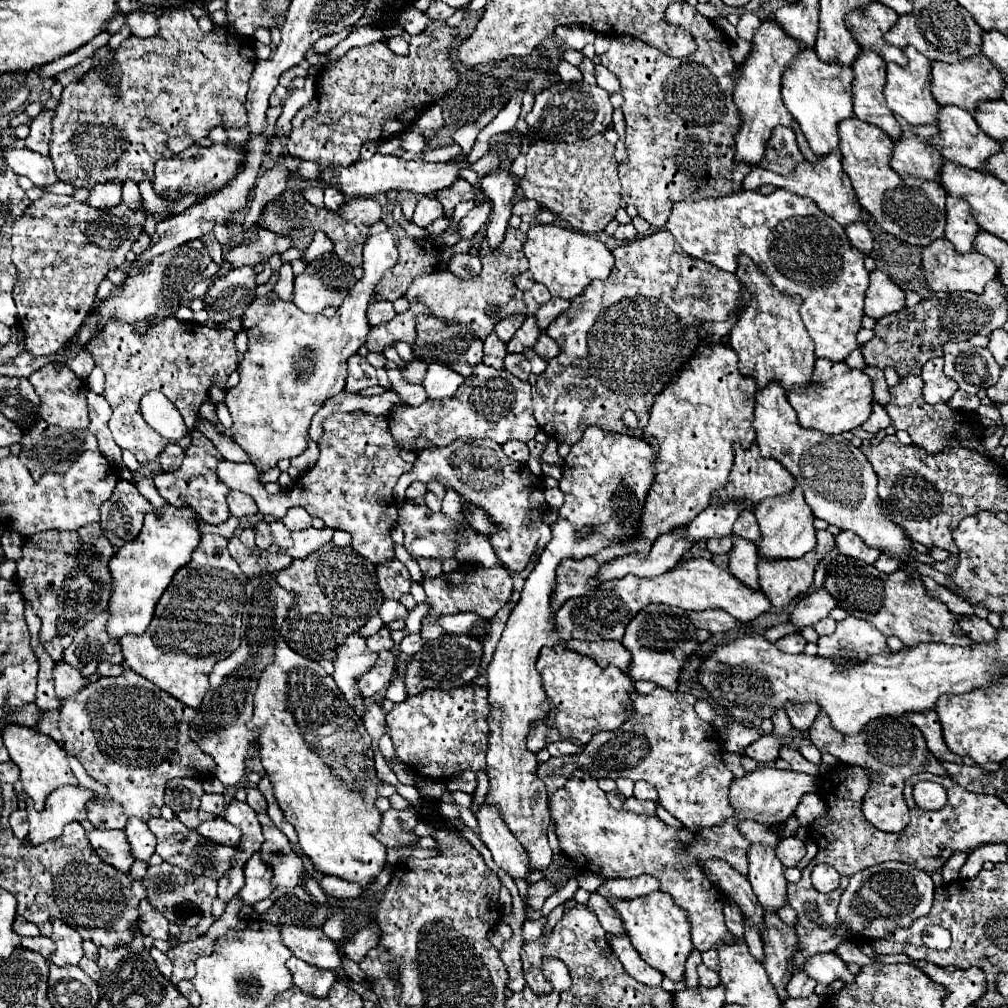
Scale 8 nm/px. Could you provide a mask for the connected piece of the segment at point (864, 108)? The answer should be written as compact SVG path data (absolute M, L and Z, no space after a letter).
M861 50L853 62L853 114L869 124L875 124L893 140L901 136L901 128L893 112L885 104L885 60L875 50Z

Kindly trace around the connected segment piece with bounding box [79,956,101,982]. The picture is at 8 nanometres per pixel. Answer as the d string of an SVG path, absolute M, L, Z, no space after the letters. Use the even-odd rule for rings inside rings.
M81 958L81 962L79 962L79 966L85 970L85 974L89 974L95 982L99 982L99 978L101 978L101 970L99 970L99 966L93 962L93 960L89 960L89 958Z

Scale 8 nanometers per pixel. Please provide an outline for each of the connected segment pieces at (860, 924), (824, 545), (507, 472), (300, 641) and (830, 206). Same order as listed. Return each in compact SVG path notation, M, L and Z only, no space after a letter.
M887 862L857 872L849 886L841 894L839 918L857 938L875 940L885 938L891 930L909 926L915 918L929 914L933 904L933 880L927 872L921 872L903 862Z
M819 530L817 532L817 546L815 546L815 554L813 550L809 554L805 554L803 558L797 560L759 560L757 570L759 570L759 584L763 594L769 598L769 602L775 608L785 608L789 606L795 598L801 598L809 592L811 584L813 584L813 574L817 564L823 560L823 556L827 556L831 550L835 548L835 538L833 534L829 534L827 530Z
M457 440L447 448L435 448L435 450L419 452L413 468L399 478L399 482L395 486L395 494L403 496L403 492L409 488L409 484L415 480L425 482L425 484L427 482L439 482L445 488L459 492L463 496L463 500L467 500L469 504L481 508L487 516L491 516L491 520L497 524L497 532L489 534L489 542L491 542L497 558L503 562L503 566L507 570L521 572L529 564L529 556L537 548L539 526L543 522L543 512L547 508L547 502L545 502L545 494L543 494L541 486L533 484L537 478L533 476L533 472L529 470L527 464L523 464L523 468L521 468L521 464L507 458L505 452L501 450L501 446L495 442L489 442L489 440Z
M329 542L323 548L311 552L307 558L293 560L289 568L271 576L279 586L297 596L287 622L283 622L281 636L291 646L291 650L317 662L335 660L343 638L365 626L365 622L375 616L383 604L375 564L359 558L351 546L337 548Z
M831 150L831 154L825 154L817 162L807 162L807 160L799 162L799 166L791 174L787 174L787 176L779 176L779 174L773 174L769 170L755 168L755 170L751 170L747 174L747 178L743 182L743 188L745 190L757 190L763 184L775 184L777 188L785 188L785 190L795 192L799 196L811 198L827 216L831 216L841 226L847 226L847 222L859 220L861 206L857 202L857 196L853 192L849 176L841 168L841 152L839 150Z

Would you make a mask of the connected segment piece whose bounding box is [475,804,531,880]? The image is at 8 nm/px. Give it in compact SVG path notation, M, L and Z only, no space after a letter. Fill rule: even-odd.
M483 804L477 810L475 818L479 822L481 842L491 850L495 864L499 868L503 868L509 876L525 880L527 874L531 872L529 862L527 862L529 860L527 852L509 832L507 824L503 822L503 818L499 814L499 808Z

